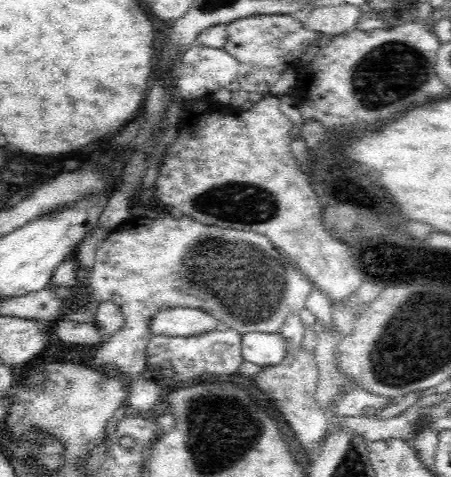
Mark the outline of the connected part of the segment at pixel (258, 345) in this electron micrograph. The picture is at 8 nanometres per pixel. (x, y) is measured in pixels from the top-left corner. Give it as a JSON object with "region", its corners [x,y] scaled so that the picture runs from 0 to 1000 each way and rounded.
{"region":[[[554,696],[539,702],[537,748],[576,769],[614,767],[636,738],[636,711],[621,696]]]}

